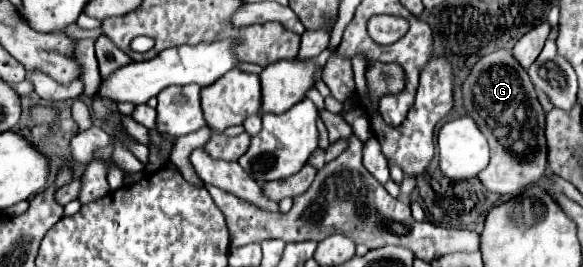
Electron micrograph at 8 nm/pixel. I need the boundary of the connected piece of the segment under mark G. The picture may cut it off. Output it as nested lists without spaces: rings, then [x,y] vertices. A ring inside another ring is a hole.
[[[496,50],[488,56],[484,56],[472,68],[470,76],[462,84],[462,98],[464,98],[464,108],[466,108],[468,116],[474,118],[474,122],[484,132],[484,136],[490,144],[490,164],[484,168],[484,172],[478,174],[484,188],[490,192],[496,192],[500,196],[506,196],[506,194],[518,194],[528,184],[538,182],[548,170],[548,148],[546,148],[546,136],[544,136],[546,114],[544,114],[542,104],[538,102],[536,90],[528,78],[526,70],[514,60],[514,56],[508,50]]]

